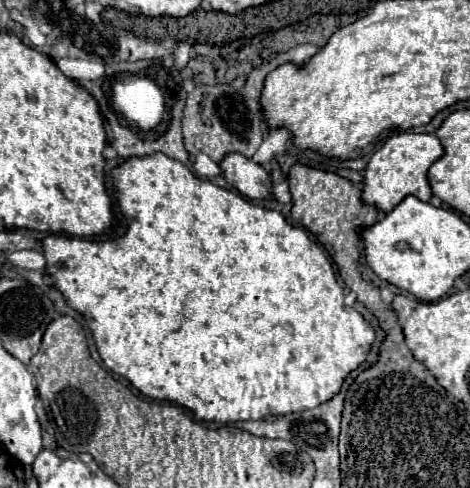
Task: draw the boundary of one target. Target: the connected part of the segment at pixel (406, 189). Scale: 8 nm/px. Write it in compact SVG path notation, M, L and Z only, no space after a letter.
M398 133L388 137L388 141L372 155L366 175L362 199L368 205L374 205L382 211L392 211L406 195L416 195L422 201L430 201L430 181L428 169L432 163L442 159L444 147L436 135L430 133Z

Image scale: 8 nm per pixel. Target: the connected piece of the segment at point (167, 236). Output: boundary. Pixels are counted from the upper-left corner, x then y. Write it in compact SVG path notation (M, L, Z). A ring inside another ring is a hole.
M154 153L148 157L132 157L118 165L112 171L116 197L120 203L120 211L128 221L128 231L124 237L116 241L86 241L78 237L46 237L42 241L46 271L56 281L56 287L66 297L68 305L84 315L96 349L104 361L104 365L128 379L142 395L178 403L194 413L200 421L216 421L216 423L236 423L236 421L258 421L268 415L282 417L306 409L314 409L326 399L332 399L340 393L344 379L356 371L368 357L372 343L376 339L376 331L372 325L354 309L344 303L344 289L338 285L334 269L326 259L324 251L314 243L302 227L292 227L286 223L282 213L262 209L254 205L242 195L222 189L210 181L198 179L184 163L166 157L164 153Z

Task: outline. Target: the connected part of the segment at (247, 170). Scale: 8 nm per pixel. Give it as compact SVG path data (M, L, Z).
M230 153L220 161L224 179L236 187L248 199L274 199L270 191L270 175L268 171L254 163L252 159Z

